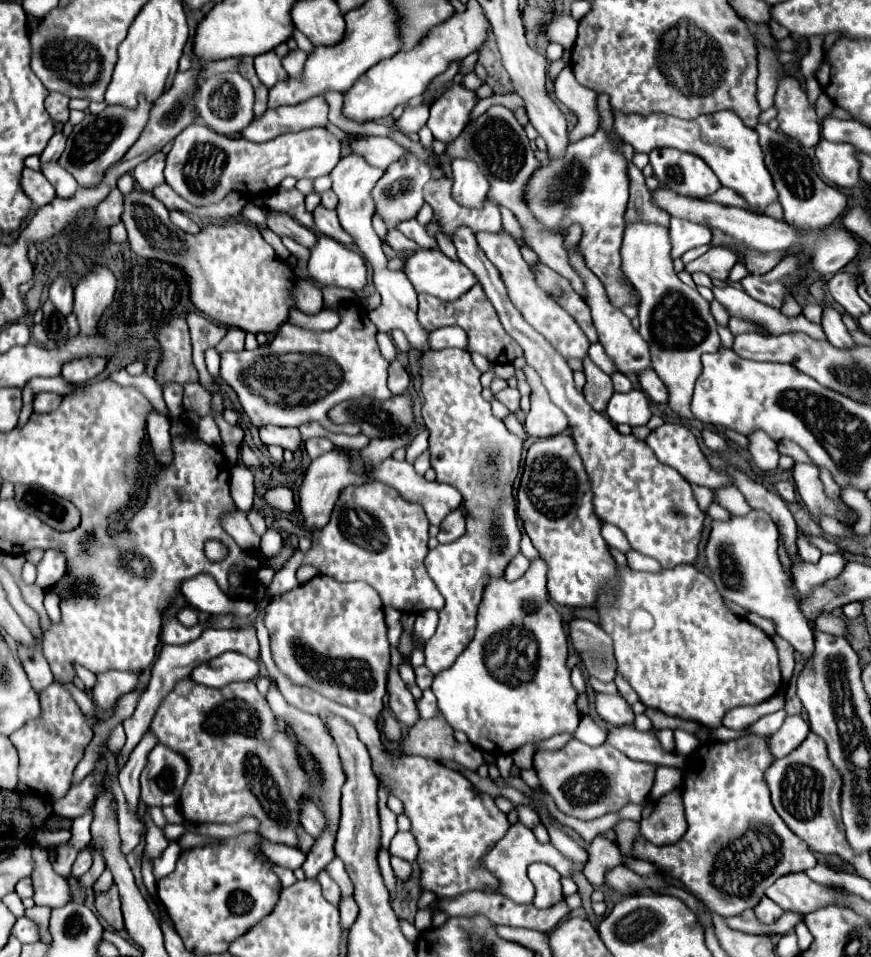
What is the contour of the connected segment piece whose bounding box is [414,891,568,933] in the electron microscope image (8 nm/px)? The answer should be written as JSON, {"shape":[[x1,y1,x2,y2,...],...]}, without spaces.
{"shape":[[472,891,472,893,464,893,464,895,456,897,456,899,438,899,436,905,430,905,428,909,418,911,416,921,414,921,414,927,416,927,420,933,432,929,432,913,438,911,438,909,442,909,444,913,448,913,450,917,484,915,484,917,488,917,494,925,524,927,524,929,534,929,534,931,542,931,542,933,552,931,552,929,562,921,562,917,568,915,566,901,562,901,560,905,554,905,552,909,536,909,532,903,528,903,528,905,516,905,512,899,508,899,508,897,504,897,504,895,486,895,486,893,480,893,480,891]]}

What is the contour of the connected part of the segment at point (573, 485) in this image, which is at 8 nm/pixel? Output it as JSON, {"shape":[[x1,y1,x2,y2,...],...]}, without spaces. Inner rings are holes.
{"shape":[[560,433,556,437,540,439,528,449,524,461,524,473,518,487,518,517,524,523,526,535,532,539,534,547,540,551,540,557,548,565,548,593,558,605,568,607,590,607,596,609,600,593,606,591,606,585,618,577,618,565,610,553,608,543,604,541,600,529,602,521,592,505,592,487,582,465,582,459,576,451,576,443,570,433]]}

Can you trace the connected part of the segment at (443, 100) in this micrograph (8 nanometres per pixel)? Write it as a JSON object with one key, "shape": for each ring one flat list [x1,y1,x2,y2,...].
{"shape":[[454,85,430,107,430,119,426,125,436,139,444,143,454,141,466,127,468,115,476,103,478,99,474,91]]}

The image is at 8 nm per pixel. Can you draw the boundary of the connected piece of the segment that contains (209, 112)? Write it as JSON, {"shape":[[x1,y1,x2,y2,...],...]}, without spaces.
{"shape":[[222,73,212,75,208,81,204,81,204,89,200,89,198,95,198,115,202,121,216,133,226,137,236,137,246,129,252,121,252,107,254,107,254,89,248,79,244,79,240,73]]}

